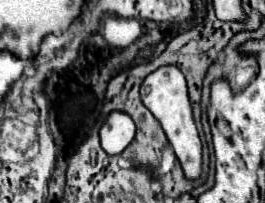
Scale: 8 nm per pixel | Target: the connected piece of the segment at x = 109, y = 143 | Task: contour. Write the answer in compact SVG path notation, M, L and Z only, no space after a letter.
M110 112L106 122L100 126L100 144L108 154L120 154L136 134L134 120L126 112Z

